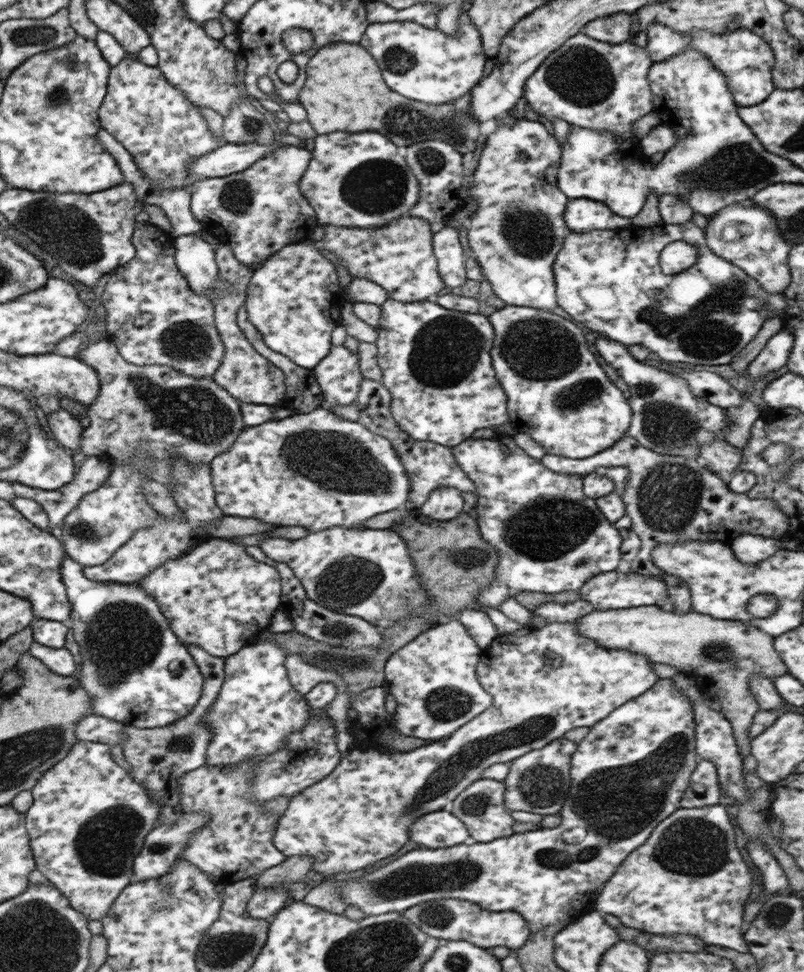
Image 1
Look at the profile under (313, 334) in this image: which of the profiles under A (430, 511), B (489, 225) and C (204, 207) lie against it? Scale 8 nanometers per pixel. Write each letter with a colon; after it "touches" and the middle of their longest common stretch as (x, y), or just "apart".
A: apart
B: apart
C: touches (284, 245)

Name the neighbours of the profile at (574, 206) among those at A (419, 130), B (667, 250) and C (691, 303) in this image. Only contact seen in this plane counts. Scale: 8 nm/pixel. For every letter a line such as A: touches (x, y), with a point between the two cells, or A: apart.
A: apart
B: apart
C: touches (603, 229)

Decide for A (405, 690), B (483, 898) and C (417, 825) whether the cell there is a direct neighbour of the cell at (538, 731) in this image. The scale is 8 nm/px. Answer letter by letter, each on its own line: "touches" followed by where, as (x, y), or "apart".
A: touches (480, 711)
B: touches (624, 702)
C: touches (420, 815)

